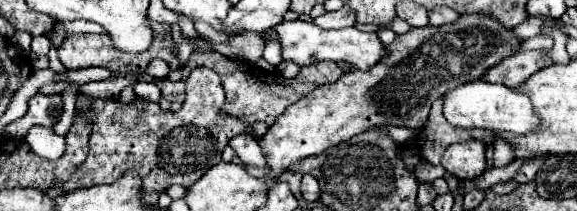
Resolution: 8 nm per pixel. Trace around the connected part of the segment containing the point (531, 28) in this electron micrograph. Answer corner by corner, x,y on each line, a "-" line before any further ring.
528,17
524,23
521,23
513,29
513,32
520,40
526,40
540,35
542,31
542,21
537,17

